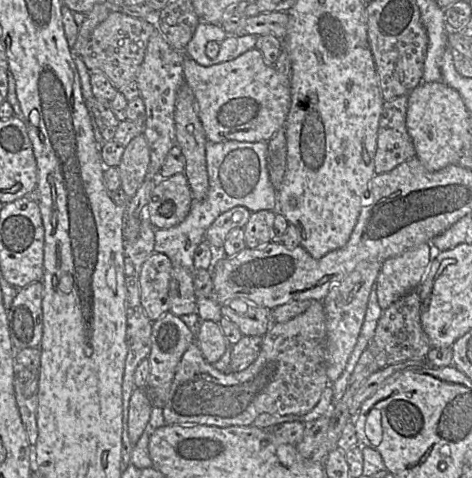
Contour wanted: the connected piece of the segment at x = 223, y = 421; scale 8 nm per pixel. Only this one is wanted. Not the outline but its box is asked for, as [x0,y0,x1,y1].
[162,301,330,427]

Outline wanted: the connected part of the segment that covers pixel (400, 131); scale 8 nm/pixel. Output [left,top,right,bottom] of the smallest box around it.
[375,95,416,173]

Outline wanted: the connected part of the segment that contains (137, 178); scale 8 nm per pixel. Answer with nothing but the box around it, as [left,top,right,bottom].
[118,134,150,199]

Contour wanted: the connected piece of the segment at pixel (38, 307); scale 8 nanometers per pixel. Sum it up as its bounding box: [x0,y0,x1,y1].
[7,281,43,350]

